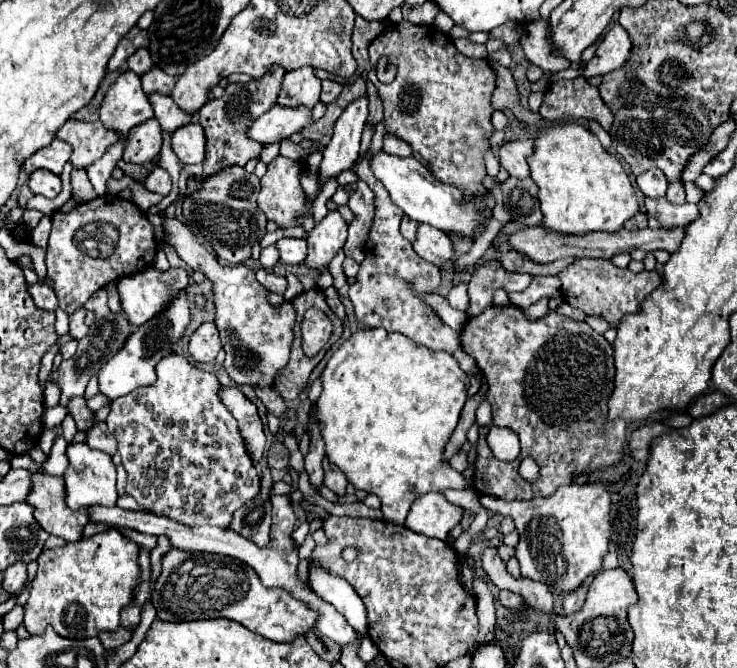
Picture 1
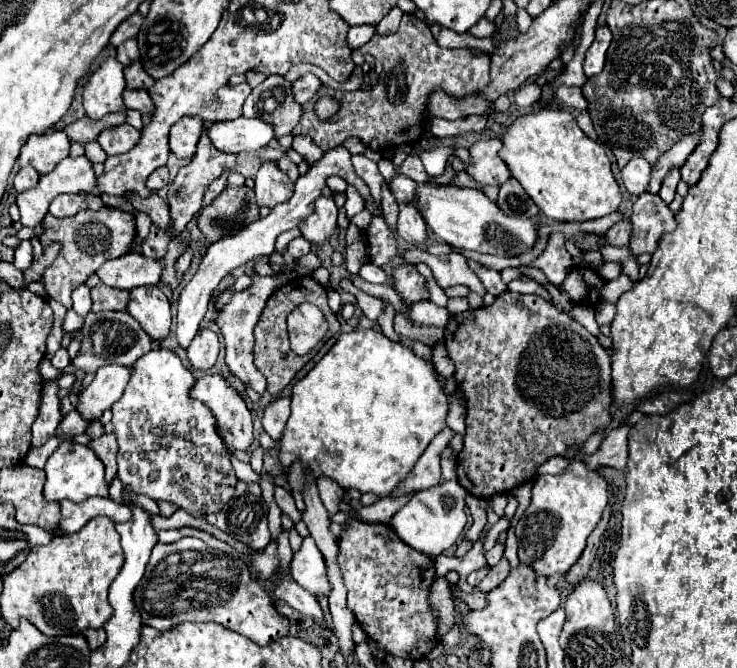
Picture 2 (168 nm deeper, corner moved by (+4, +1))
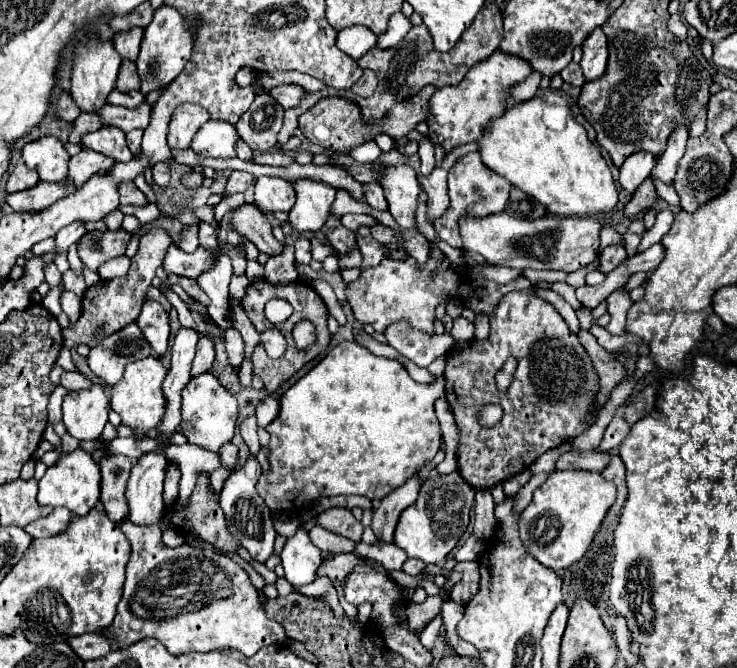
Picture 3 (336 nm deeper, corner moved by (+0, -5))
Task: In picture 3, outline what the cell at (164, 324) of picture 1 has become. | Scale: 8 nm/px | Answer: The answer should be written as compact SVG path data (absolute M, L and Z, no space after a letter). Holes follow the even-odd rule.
M94 384L88 390L68 392L62 406L68 434L78 440L94 440L100 438L106 422L108 422L108 388Z

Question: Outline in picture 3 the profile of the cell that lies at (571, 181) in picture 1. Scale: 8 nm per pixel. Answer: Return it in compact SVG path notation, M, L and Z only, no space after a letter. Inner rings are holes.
M548 92L508 108L502 118L492 120L492 128L480 138L482 162L512 186L518 186L528 196L536 198L552 216L582 218L606 214L616 208L618 190L600 148L588 140L584 126L572 116L566 118L564 130L552 130L542 120L542 108L550 104L564 106L564 102L562 96Z

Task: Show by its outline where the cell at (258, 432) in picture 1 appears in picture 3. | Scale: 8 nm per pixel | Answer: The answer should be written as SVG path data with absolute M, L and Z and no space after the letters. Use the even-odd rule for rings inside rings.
M202 374L190 380L190 384L182 390L182 422L180 428L190 444L198 444L202 448L218 452L224 444L232 442L240 424L238 402L236 398L218 382L212 374Z

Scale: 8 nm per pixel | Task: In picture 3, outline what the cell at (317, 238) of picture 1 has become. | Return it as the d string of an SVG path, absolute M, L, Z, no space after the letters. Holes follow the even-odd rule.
M296 180L292 182L296 190L296 204L290 210L288 222L298 232L318 232L324 228L330 208L336 196L336 188L326 186L314 180Z

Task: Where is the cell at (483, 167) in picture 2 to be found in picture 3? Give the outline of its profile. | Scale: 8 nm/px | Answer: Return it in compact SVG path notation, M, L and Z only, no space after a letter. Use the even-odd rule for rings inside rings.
M470 152L464 158L460 158L448 172L448 190L450 190L450 208L442 218L434 222L434 228L438 236L448 242L454 248L462 248L462 240L458 234L458 218L460 216L488 216L494 212L502 212L508 202L510 182L492 172L482 160L478 152Z

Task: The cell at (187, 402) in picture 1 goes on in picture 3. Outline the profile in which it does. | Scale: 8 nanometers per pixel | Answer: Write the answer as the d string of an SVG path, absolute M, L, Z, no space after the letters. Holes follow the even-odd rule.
M148 356L144 360L136 360L128 364L124 378L110 390L110 408L120 414L124 426L132 428L134 432L132 438L136 438L138 442L144 440L150 430L160 426L160 420L166 412L166 400L162 392L162 382L166 374L168 374L168 368L162 364L162 360Z

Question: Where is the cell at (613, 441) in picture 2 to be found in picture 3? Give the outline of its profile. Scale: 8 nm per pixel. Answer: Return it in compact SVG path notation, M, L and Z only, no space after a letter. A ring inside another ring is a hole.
M566 452L558 458L556 470L590 470L590 472L602 472L610 464L610 452Z

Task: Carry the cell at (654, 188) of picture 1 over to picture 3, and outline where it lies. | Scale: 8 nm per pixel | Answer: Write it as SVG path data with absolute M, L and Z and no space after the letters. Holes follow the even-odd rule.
M638 152L626 158L626 162L620 168L620 184L630 194L636 192L636 188L650 176L652 168L656 164L656 158L648 152Z

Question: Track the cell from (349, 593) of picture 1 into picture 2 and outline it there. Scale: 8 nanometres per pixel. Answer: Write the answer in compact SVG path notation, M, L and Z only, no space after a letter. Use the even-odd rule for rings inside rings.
M304 538L300 550L292 554L290 574L310 594L328 596L326 566L324 566L324 560L320 558L320 550L318 550L316 542L312 542L312 538Z

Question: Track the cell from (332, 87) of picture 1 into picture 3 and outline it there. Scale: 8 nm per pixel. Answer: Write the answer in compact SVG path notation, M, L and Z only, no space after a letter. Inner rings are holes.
M290 84L290 86L278 86L268 90L268 94L272 94L276 98L278 104L282 104L284 108L296 108L300 104L300 100L306 96L306 90L298 84Z

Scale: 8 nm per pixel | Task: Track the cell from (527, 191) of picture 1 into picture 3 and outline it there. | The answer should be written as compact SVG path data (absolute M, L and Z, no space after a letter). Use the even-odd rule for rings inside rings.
M512 186L510 200L508 200L504 210L510 216L516 216L516 218L542 218L546 214L546 210L544 210L544 206L540 202L536 202L532 196L524 194L516 186Z

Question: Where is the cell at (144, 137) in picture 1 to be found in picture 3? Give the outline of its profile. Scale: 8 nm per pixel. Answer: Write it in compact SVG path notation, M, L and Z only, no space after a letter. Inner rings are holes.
M104 126L96 132L90 132L82 138L82 142L86 148L106 154L116 162L128 162L132 158L132 152L126 144L126 134L116 126Z

